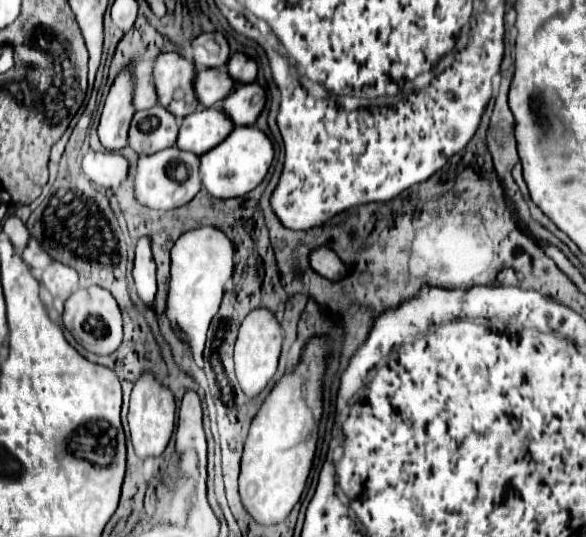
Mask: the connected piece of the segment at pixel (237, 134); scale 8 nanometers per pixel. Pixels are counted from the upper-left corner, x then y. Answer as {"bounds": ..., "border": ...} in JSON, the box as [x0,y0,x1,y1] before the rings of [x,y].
{"bounds":[201,126,273,198],"border":[[[255,126],[233,128],[231,134],[201,156],[201,182],[203,188],[215,198],[237,198],[251,192],[267,174],[273,162],[273,144],[271,140]]]}

